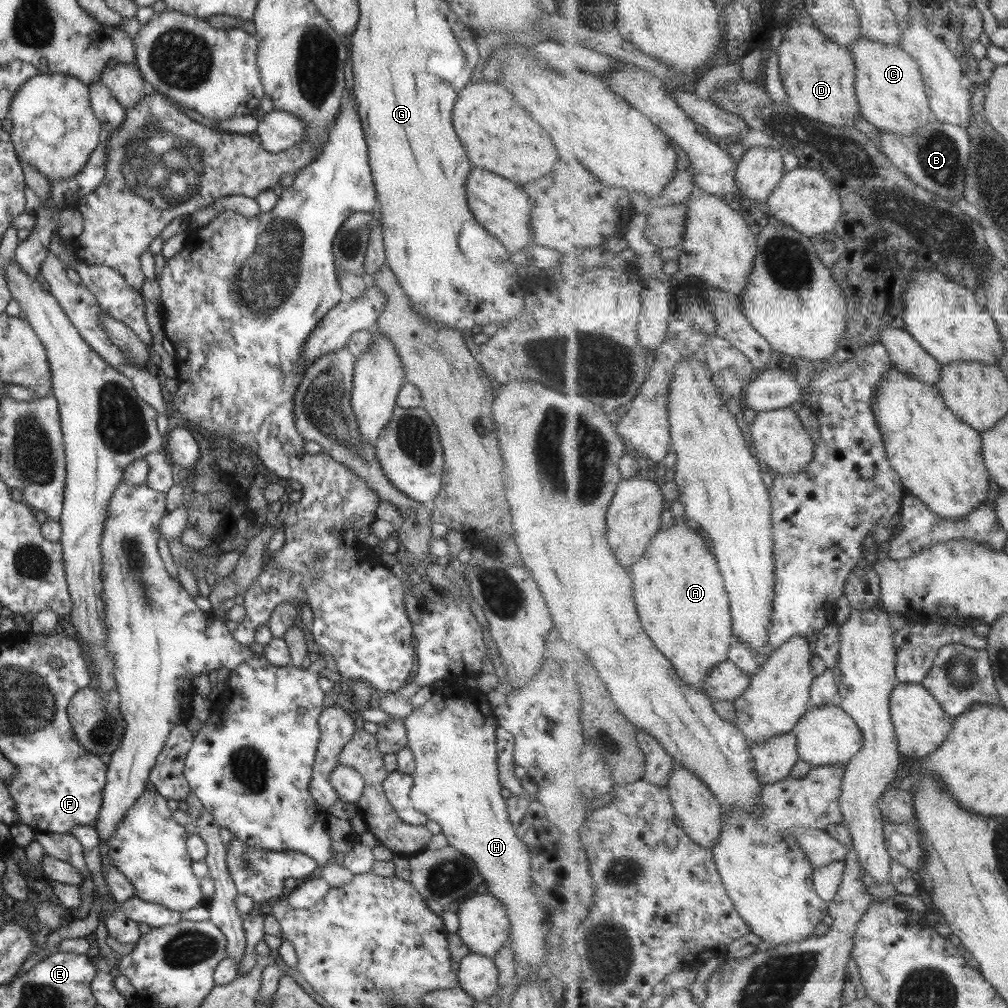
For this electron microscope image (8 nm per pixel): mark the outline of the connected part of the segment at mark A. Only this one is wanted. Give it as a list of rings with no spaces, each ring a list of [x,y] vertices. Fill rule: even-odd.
[[[678,518],[673,524],[661,529],[652,538],[648,549],[639,562],[631,567],[634,580],[636,607],[645,632],[654,640],[656,647],[674,664],[678,675],[690,685],[706,688],[706,678],[713,667],[725,662],[735,640],[732,602],[725,586],[724,575],[715,554],[707,548],[702,533],[694,529],[687,518]]]

